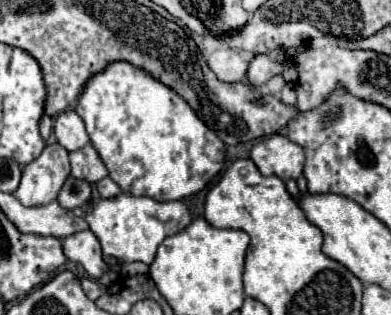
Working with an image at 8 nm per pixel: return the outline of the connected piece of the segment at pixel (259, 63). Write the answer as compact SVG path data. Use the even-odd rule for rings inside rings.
M256 55L250 61L246 79L248 79L248 83L252 87L258 87L258 85L266 83L270 77L282 73L282 69L284 69L284 65L282 63L276 63L276 59L270 59L268 55Z

